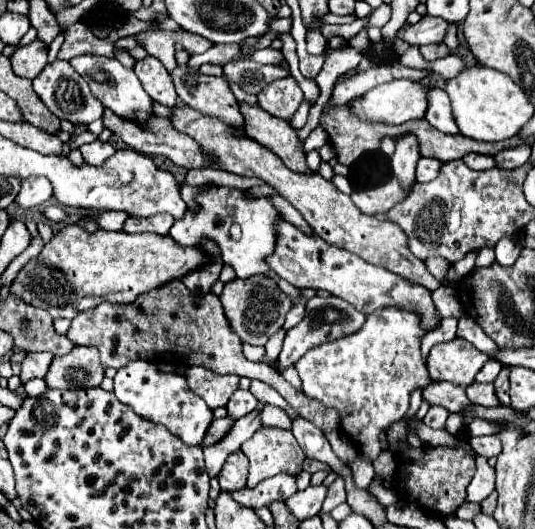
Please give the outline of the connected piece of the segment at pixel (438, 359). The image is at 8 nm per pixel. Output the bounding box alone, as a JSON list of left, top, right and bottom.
[427,338,489,388]

